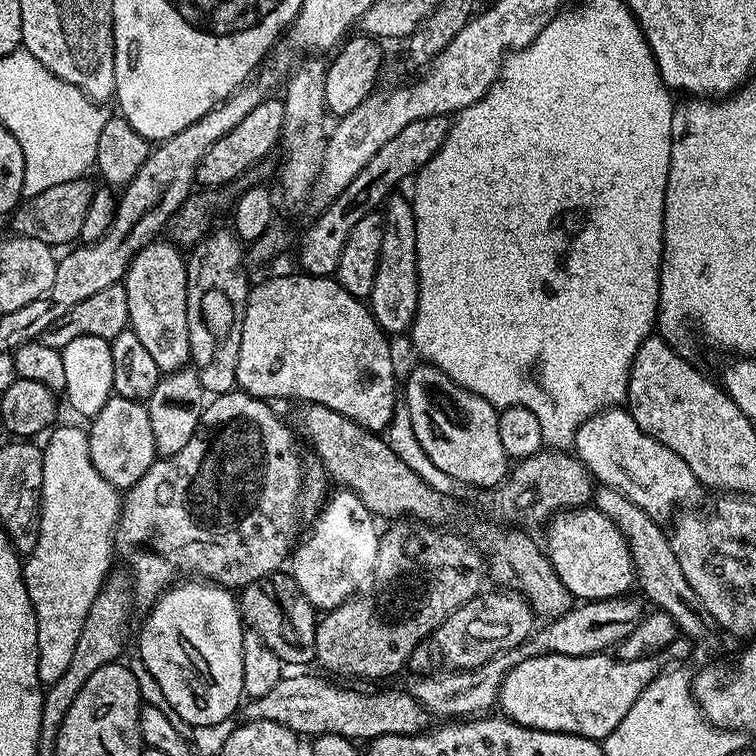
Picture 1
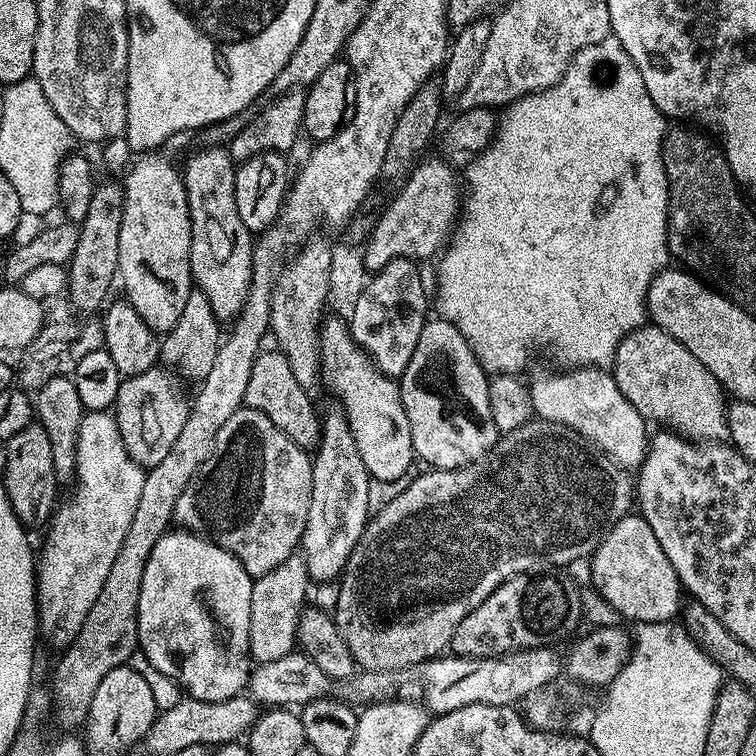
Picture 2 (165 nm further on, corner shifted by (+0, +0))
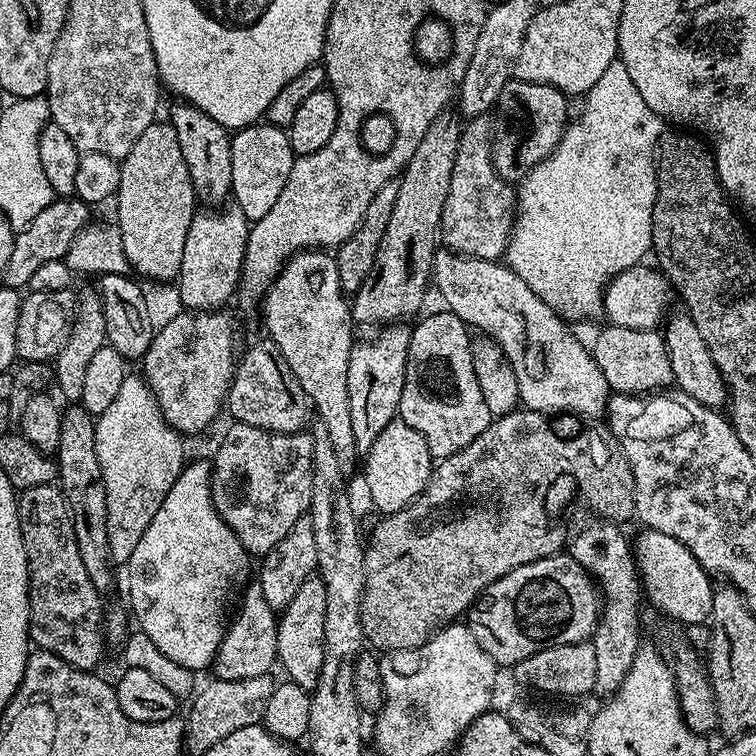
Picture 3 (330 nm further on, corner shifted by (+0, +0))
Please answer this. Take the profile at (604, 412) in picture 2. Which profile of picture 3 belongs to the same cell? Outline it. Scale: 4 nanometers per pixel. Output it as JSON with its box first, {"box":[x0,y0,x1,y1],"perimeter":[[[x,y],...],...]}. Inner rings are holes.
{"box":[431,250,610,418],"perimeter":[[[451,250],[437,251],[432,260],[431,283],[444,299],[443,307],[457,316],[462,323],[491,336],[502,346],[514,374],[518,377],[520,404],[527,411],[545,414],[575,414],[581,418],[600,418],[608,411],[610,389],[606,374],[593,358],[589,345],[583,344],[566,323],[565,317],[553,310],[507,263],[495,260],[479,260],[473,256],[462,256]]]}

